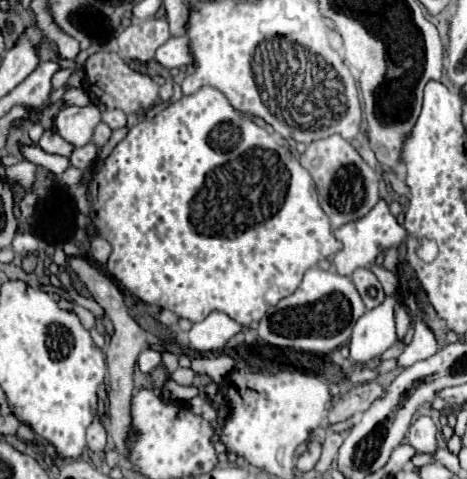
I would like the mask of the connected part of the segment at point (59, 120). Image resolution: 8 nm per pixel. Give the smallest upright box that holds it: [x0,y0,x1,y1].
[55,106,101,146]

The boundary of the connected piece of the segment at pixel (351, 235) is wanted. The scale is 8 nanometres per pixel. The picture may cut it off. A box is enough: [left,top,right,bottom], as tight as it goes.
[333,200,407,276]

